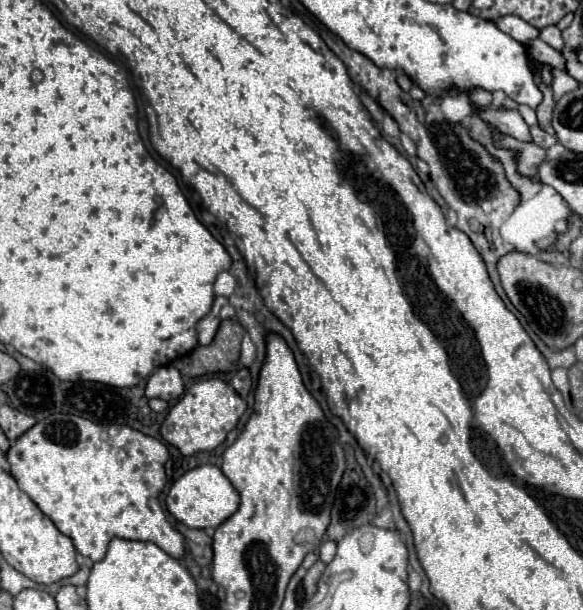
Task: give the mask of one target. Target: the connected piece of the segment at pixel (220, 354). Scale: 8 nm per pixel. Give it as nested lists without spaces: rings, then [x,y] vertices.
[[[225,319],[221,321],[219,331],[211,341],[211,345],[195,347],[189,355],[177,359],[173,365],[183,375],[189,377],[233,371],[235,363],[239,361],[241,339],[243,339],[243,327],[233,319]]]

